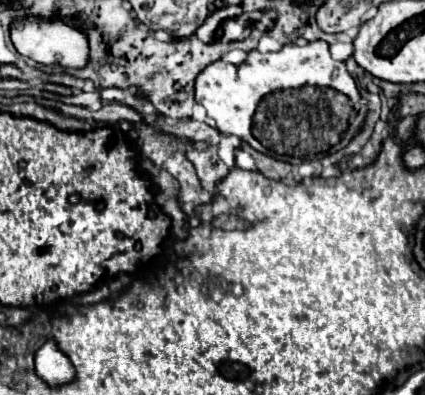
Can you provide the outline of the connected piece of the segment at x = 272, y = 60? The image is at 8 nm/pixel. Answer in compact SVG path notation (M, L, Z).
M314 40L314 42L308 42L306 46L286 44L286 46L282 46L282 50L266 52L266 54L252 50L242 64L228 64L228 62L218 60L198 74L196 102L200 102L206 108L208 116L216 122L216 128L222 134L234 134L260 150L258 140L252 136L252 116L256 112L258 102L262 100L262 96L266 96L274 90L300 88L304 84L330 86L330 88L336 88L338 92L350 96L356 110L358 112L362 110L362 116L358 116L358 120L354 118L354 132L358 132L362 128L364 122L360 122L360 118L366 116L366 100L360 96L352 74L346 70L346 62L334 60L330 56L328 44L324 40Z

